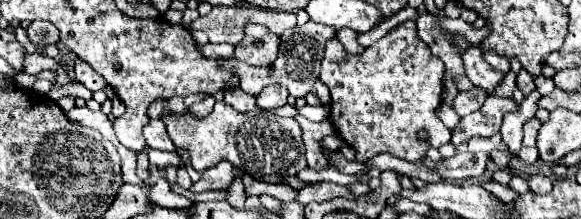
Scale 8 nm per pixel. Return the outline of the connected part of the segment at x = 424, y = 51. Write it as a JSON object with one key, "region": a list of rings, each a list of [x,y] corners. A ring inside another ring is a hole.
{"region":[[[414,21],[400,23],[376,45],[368,47],[362,55],[348,55],[336,39],[328,41],[320,69],[320,81],[328,85],[332,97],[328,119],[332,121],[338,137],[356,151],[358,163],[368,163],[380,153],[392,153],[394,157],[420,165],[430,147],[438,149],[440,145],[448,143],[452,131],[436,115],[436,109],[442,105],[442,79],[444,63],[440,57],[432,55],[430,47],[424,41],[418,39]],[[420,131],[426,131],[426,139],[420,137]]]}

